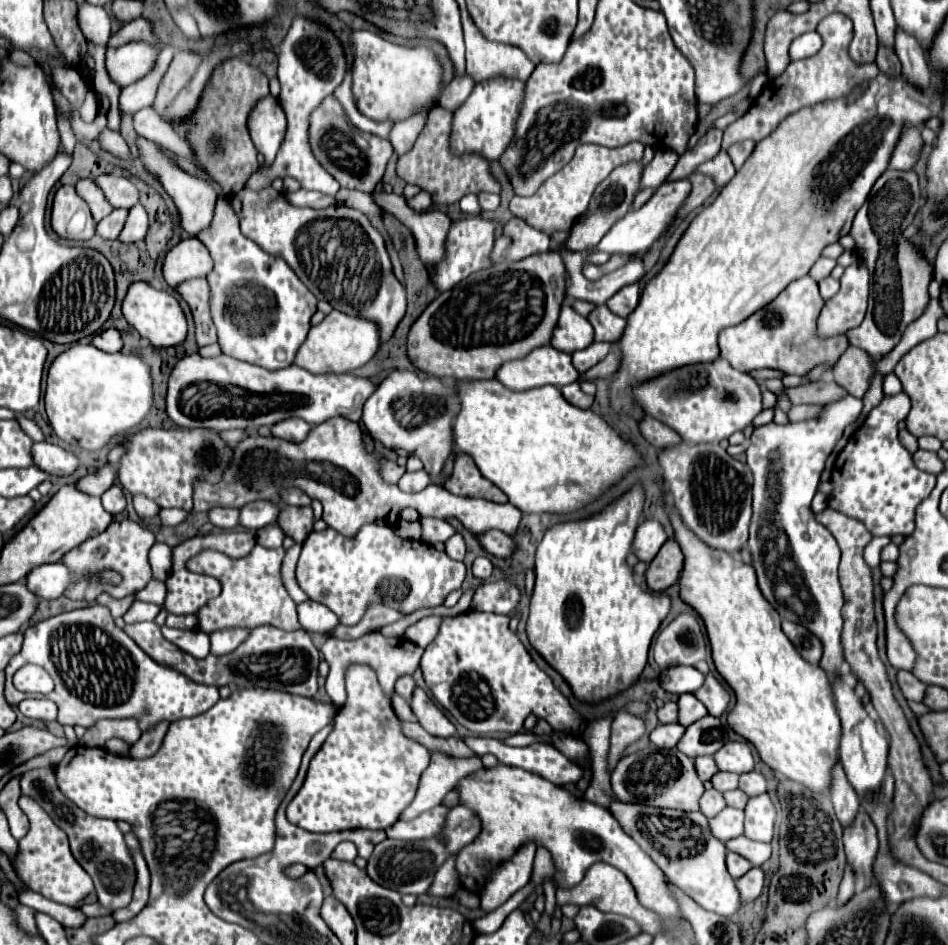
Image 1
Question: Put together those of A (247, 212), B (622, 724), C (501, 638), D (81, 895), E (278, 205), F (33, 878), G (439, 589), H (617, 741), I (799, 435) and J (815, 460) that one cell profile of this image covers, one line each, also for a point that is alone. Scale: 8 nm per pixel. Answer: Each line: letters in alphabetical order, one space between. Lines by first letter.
A E
B H
C
D F
G
I J

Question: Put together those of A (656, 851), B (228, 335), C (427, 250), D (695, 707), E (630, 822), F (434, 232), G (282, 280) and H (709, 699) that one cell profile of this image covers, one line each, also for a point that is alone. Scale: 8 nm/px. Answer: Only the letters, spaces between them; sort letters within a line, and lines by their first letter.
A E
B G
C F
D
H

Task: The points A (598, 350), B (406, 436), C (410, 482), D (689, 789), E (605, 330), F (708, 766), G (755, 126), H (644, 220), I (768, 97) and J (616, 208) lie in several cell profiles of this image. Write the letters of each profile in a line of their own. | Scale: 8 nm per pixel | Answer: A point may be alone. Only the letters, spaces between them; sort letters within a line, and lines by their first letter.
A
B
C
D
E
F
G I
H
J

